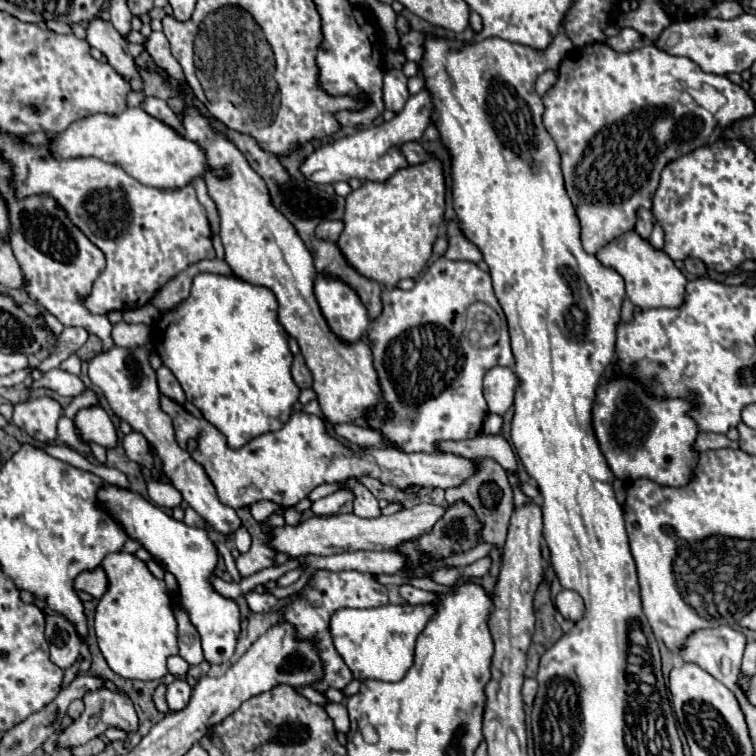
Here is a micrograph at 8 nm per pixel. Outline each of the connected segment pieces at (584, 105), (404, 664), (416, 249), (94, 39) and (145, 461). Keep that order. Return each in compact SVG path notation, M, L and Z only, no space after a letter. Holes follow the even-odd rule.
M587 44L583 48L575 48L561 62L559 80L543 96L543 104L543 126L555 140L561 154L565 190L575 206L577 218L581 220L581 244L589 254L595 254L623 232L633 230L639 206L651 210L651 198L657 190L659 174L671 160L689 154L695 148L707 146L709 140L713 142L721 138L723 128L755 112L755 102L749 94L741 86L729 82L727 76L705 74L689 58L671 56L653 44L627 54L619 54L607 44ZM703 84L715 86L727 98L715 114L701 108L685 90L685 86L695 88Z
M403 604L403 606L379 606L369 610L343 608L337 610L331 618L331 634L335 648L353 672L361 680L383 680L397 682L413 664L413 646L419 632L433 616L433 604Z
M427 160L419 166L409 166L395 172L385 182L363 182L361 188L353 190L347 196L345 216L343 216L343 232L337 240L341 252L345 252L345 260L361 272L361 276L369 276L369 280L377 280L377 284L385 288L393 288L403 278L417 278L431 258L433 242L437 238L439 226L443 222L445 212L445 178L439 160Z
M95 18L87 28L87 42L107 56L115 72L131 84L131 90L141 90L141 76L137 76L135 58L127 50L127 40L113 28L111 22Z
M133 430L133 432L125 434L123 440L121 440L121 444L123 444L123 448L125 448L125 454L127 454L133 462L151 468L153 478L157 478L159 472L157 472L155 466L153 466L151 448L149 448L149 444L147 444L147 438L145 438L141 432L135 432L135 430Z

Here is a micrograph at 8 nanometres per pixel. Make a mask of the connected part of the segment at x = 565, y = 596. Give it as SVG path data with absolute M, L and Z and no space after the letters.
M561 590L557 594L555 604L557 604L557 610L563 614L565 620L577 622L577 620L581 620L581 616L585 612L581 596L577 596L577 592L573 592L573 590Z

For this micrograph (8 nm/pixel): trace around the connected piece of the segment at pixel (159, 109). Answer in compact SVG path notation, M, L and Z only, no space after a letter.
M145 98L143 108L145 108L153 118L161 120L163 124L169 124L173 130L177 130L179 134L183 134L183 124L181 124L181 120L173 114L173 110L165 104L165 100L159 100L159 98Z

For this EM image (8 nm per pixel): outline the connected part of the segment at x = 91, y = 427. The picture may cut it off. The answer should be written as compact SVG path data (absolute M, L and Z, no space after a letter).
M101 406L83 408L75 418L75 426L81 430L85 442L97 442L103 448L111 448L117 442L117 430L109 412Z

